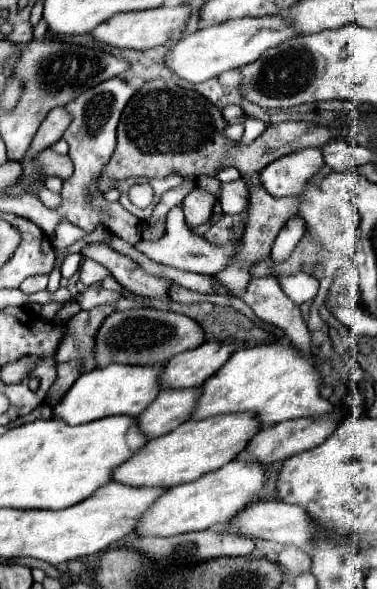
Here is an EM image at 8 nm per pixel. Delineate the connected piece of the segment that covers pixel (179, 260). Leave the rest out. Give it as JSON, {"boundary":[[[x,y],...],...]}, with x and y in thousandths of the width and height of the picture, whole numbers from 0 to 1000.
{"boundary":[[[477,348],[462,351],[446,362],[440,396],[435,396],[430,406],[419,406],[419,409],[371,409],[361,416],[366,426],[393,433],[414,447],[430,447],[430,450],[446,450],[446,453],[462,453],[462,457],[477,457],[477,460],[515,460],[515,463],[552,463],[552,467],[573,467],[584,457],[594,457],[605,447],[615,447],[626,419],[631,419],[631,409],[621,409],[610,416],[594,416],[594,419],[573,419],[573,416],[557,416],[531,399],[509,396],[504,385],[488,375],[488,362],[483,362]]]}

